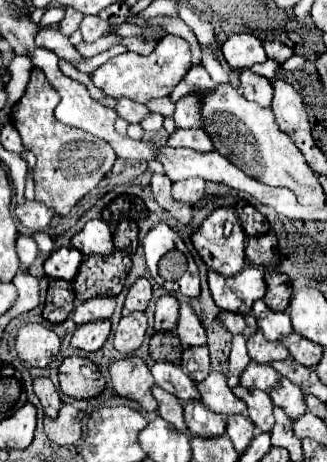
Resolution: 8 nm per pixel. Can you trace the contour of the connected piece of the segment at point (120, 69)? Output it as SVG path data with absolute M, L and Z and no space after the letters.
M169 34L155 46L155 50L149 56L141 56L135 52L119 54L115 58L111 58L109 62L105 62L103 66L99 66L97 70L93 70L89 76L91 76L93 84L97 88L103 88L109 96L113 96L113 98L127 96L127 98L143 104L151 98L167 96L181 82L181 78L189 72L191 66L193 66L191 48L189 48L187 40Z

